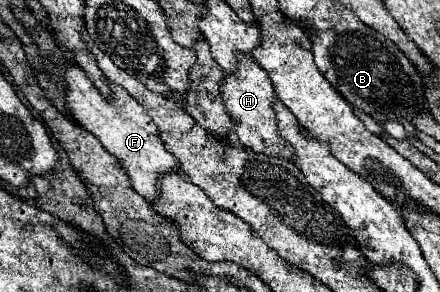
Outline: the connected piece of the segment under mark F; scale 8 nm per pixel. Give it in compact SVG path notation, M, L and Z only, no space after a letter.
M68 67L66 69L66 87L68 87L68 107L72 111L72 115L76 117L76 121L86 129L90 131L94 137L98 137L98 141L104 145L104 149L114 155L126 169L128 177L132 179L132 187L148 201L148 203L154 203L158 197L160 197L160 179L162 175L168 175L168 173L178 173L182 175L180 171L180 161L166 151L162 139L160 139L160 131L158 127L154 127L154 123L148 119L148 113L144 111L144 107L140 107L140 103L136 103L132 99L132 95L128 95L128 91L120 85L112 85L112 99L106 101L106 97L100 95L100 91L92 85L92 81L84 75L84 71L80 67Z

